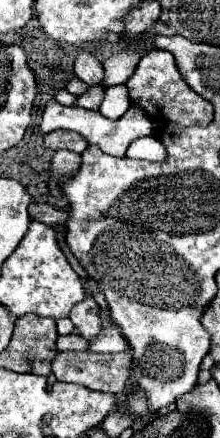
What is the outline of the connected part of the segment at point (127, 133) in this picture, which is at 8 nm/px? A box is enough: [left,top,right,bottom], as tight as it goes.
[41,100,155,158]

